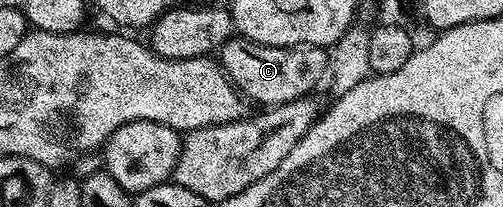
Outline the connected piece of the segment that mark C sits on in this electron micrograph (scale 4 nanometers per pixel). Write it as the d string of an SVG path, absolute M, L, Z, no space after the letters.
M233 36L218 51L217 58L244 99L264 102L267 108L308 97L310 90L329 74L329 54L321 46L266 46Z

